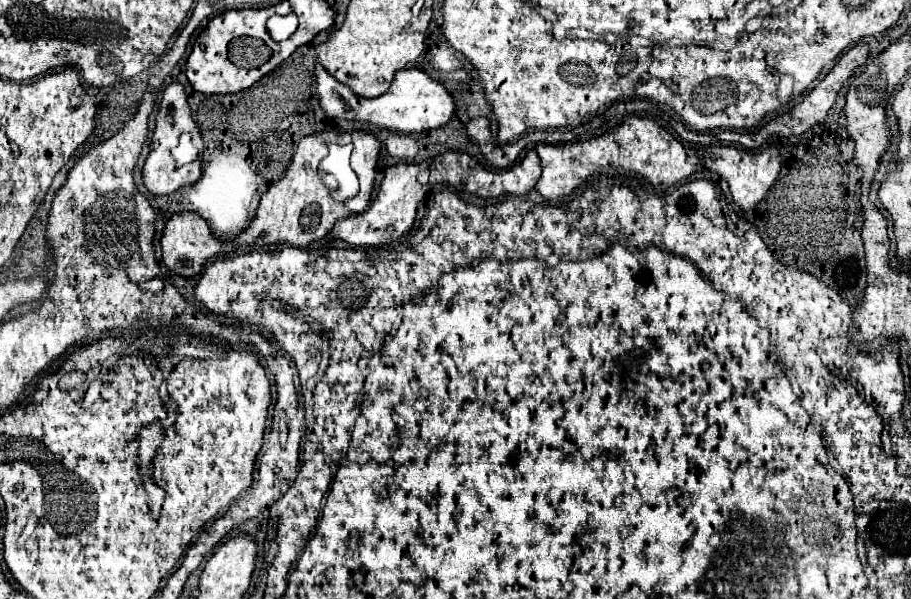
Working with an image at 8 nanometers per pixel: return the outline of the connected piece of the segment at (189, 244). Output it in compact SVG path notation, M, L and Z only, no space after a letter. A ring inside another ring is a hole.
M179 212L173 214L161 234L161 250L163 250L163 262L169 270L173 270L175 274L181 276L195 276L199 274L199 270L203 268L203 264L207 260L211 260L213 256L217 256L219 252L223 252L227 246L223 242L219 242L211 230L209 224L197 214L197 212Z

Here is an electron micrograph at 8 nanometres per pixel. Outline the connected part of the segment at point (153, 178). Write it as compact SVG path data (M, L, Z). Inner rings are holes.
M169 84L163 88L161 102L157 106L151 150L141 170L143 184L151 194L171 194L181 186L193 184L201 176L201 151L194 145L193 140L201 140L201 136L199 128L193 128L191 110L187 106L187 94L181 84Z

